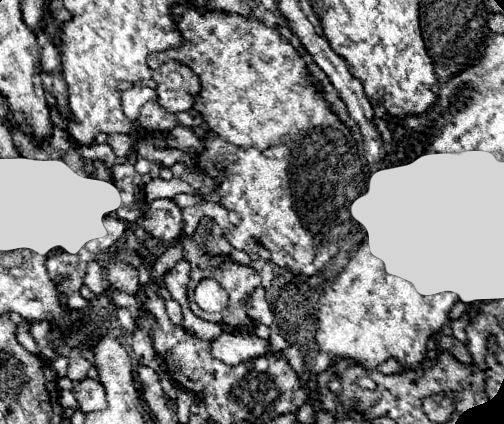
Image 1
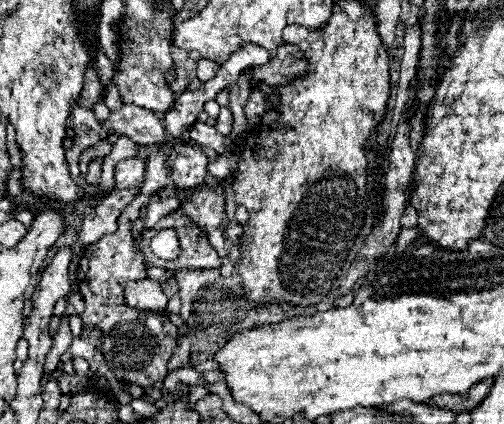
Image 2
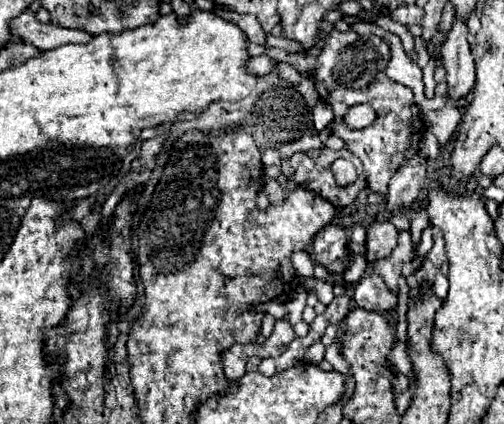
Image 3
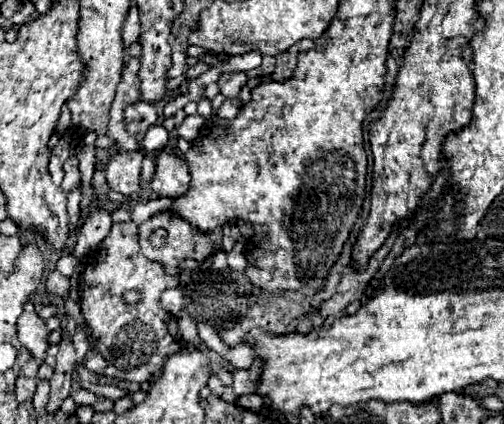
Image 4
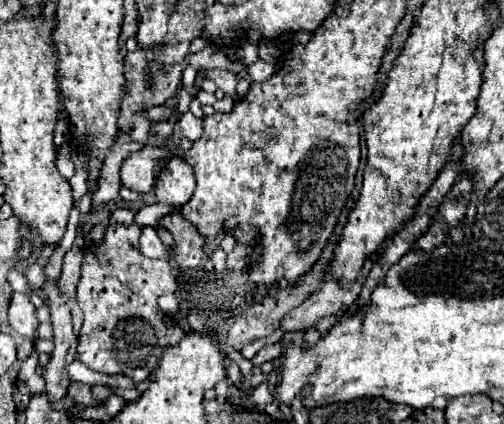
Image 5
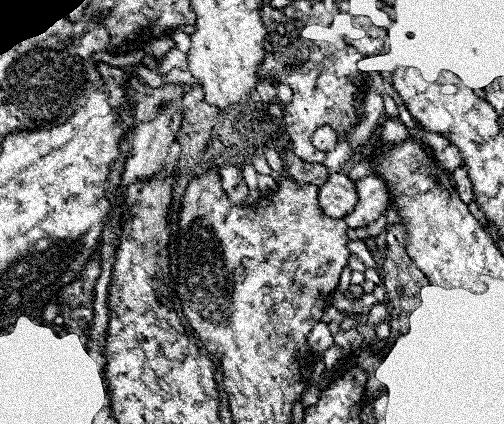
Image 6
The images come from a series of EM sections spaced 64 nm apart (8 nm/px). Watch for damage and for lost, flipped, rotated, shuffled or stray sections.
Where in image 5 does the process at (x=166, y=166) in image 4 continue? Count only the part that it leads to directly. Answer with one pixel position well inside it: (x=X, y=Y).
(x=176, y=185)

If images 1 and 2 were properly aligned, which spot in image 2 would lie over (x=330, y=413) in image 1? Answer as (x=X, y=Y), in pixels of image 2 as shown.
(x=164, y=415)

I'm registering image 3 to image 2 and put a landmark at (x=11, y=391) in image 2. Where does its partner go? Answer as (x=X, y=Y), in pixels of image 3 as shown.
(x=478, y=2)

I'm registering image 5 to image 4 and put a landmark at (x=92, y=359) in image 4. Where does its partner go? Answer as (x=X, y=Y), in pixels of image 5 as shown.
(x=91, y=356)

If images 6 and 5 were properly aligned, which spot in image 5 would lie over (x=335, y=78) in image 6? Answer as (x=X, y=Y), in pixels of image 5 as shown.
(x=111, y=281)

